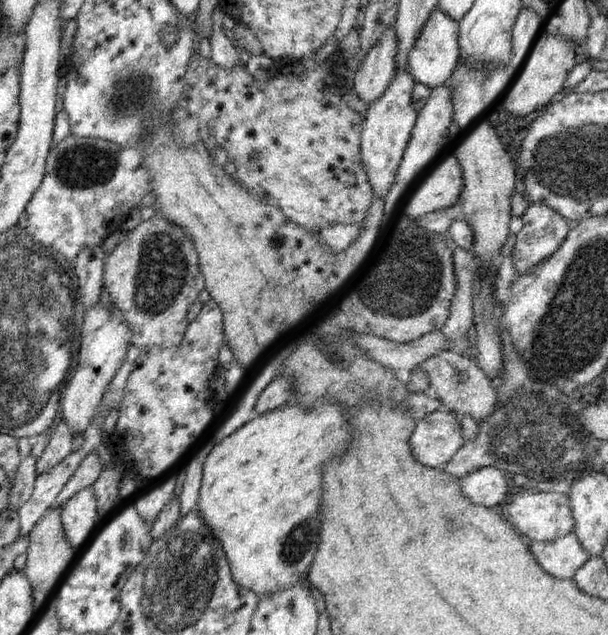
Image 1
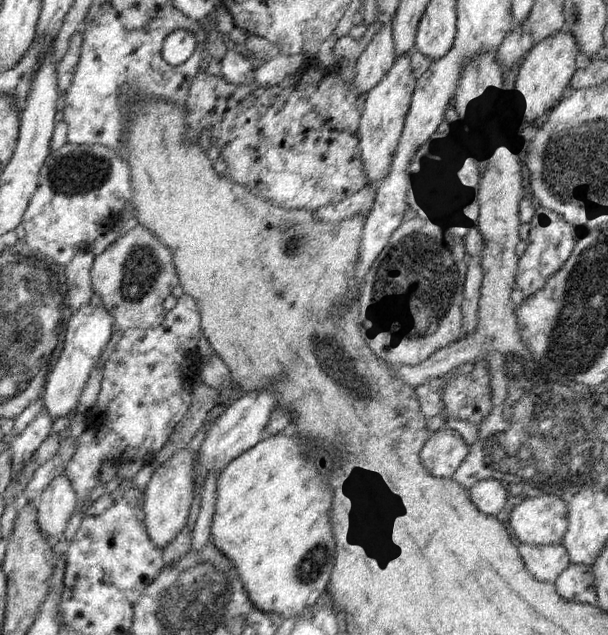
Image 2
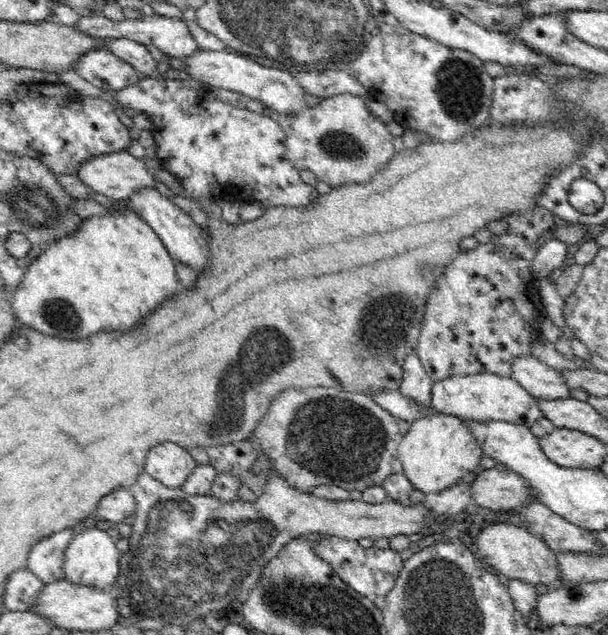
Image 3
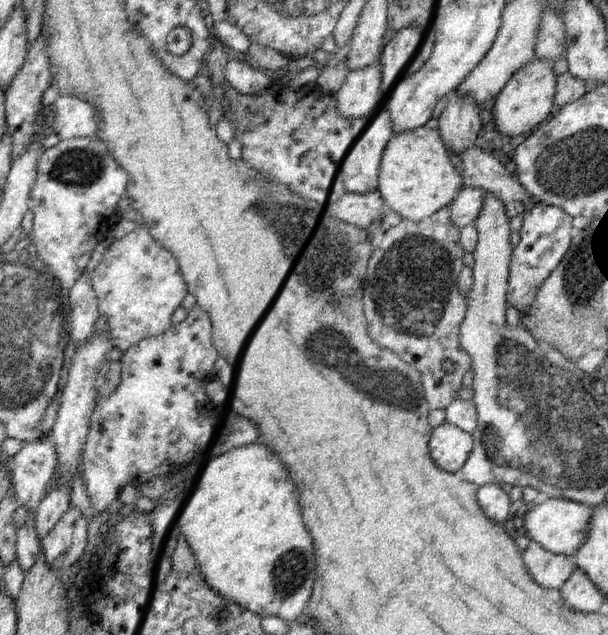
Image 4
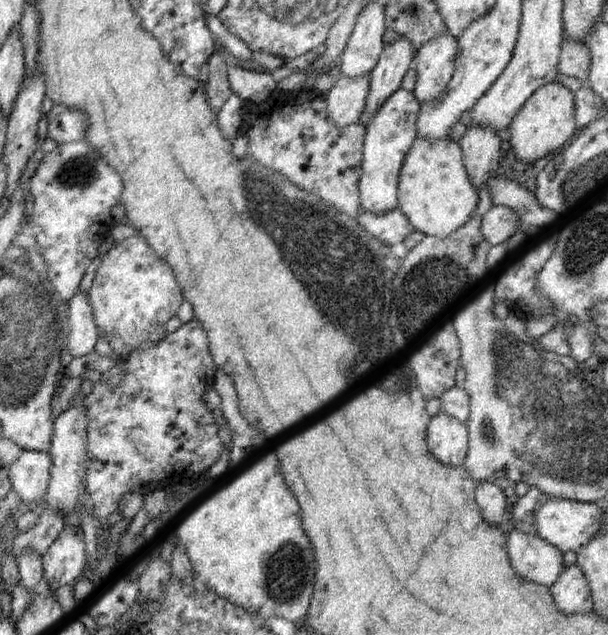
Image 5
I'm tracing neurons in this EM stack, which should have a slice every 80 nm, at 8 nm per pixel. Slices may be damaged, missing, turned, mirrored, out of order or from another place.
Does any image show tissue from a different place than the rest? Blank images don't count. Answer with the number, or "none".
none

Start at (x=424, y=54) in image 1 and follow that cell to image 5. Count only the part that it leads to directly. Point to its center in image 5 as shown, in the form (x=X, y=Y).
(x=436, y=62)

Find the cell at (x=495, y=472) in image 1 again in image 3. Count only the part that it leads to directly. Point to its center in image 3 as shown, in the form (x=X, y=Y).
(x=117, y=505)

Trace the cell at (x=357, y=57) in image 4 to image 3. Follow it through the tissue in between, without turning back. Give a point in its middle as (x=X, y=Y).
(x=599, y=385)

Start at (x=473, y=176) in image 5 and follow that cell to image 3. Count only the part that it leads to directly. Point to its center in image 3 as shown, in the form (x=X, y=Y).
(x=502, y=490)

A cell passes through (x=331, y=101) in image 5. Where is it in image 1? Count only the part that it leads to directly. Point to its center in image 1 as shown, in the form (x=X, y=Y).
(x=380, y=65)

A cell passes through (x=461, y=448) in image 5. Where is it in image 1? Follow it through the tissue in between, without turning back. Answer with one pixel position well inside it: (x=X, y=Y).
(x=437, y=438)

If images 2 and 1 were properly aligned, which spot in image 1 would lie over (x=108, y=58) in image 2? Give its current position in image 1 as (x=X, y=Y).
(x=104, y=47)

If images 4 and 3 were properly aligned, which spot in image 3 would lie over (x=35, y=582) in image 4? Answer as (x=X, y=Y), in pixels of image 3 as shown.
(x=53, y=38)

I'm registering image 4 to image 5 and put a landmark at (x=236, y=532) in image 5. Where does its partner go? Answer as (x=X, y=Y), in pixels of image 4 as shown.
(x=238, y=541)

